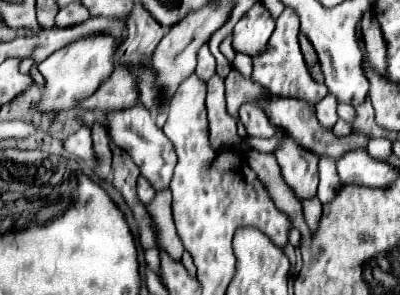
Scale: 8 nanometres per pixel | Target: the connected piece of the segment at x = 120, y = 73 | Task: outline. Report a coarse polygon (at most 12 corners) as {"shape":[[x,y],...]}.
{"shape":[[115,66],[99,90],[81,102],[87,110],[127,110],[139,104],[139,82]]}

